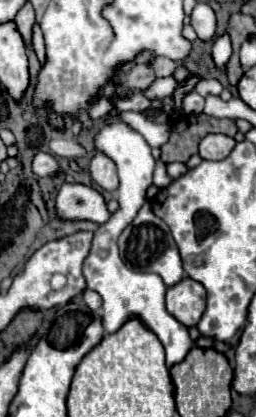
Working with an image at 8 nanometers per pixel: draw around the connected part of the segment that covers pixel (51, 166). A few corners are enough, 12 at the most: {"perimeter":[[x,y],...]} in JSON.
{"perimeter":[[39,152],[33,158],[37,176],[57,176],[63,172],[53,154]]}

